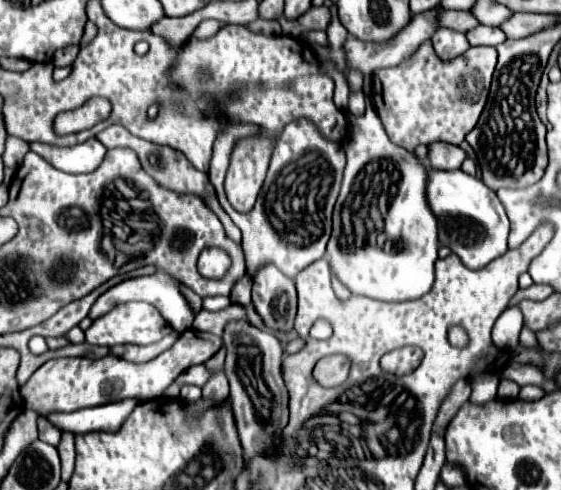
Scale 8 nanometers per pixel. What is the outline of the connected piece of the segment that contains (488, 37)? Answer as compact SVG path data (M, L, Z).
M478 26L470 32L466 32L466 38L470 46L496 46L506 42L506 34L500 28L490 28L490 26Z

